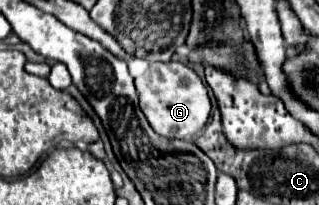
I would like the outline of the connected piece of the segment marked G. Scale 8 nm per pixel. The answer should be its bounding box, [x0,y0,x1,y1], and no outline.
[135,62,211,138]

